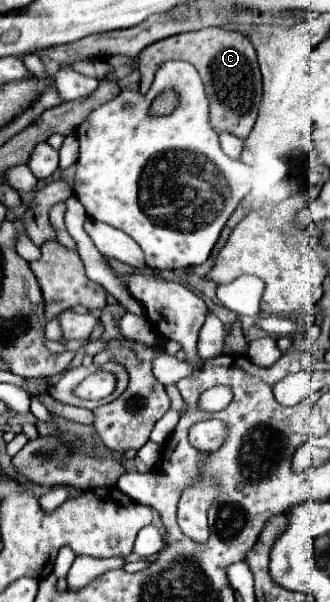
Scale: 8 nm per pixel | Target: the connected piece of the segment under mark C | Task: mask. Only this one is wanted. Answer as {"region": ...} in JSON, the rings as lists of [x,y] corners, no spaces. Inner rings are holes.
{"region":[[[206,27],[192,33],[182,33],[176,37],[168,37],[164,41],[156,41],[156,45],[150,45],[140,53],[140,93],[146,93],[154,81],[154,75],[158,67],[166,61],[182,59],[192,63],[204,81],[208,103],[210,103],[210,125],[216,133],[232,133],[240,139],[246,139],[252,131],[252,125],[256,121],[260,97],[262,97],[262,75],[256,61],[256,51],[248,37],[244,37],[238,31],[226,31],[222,27]],[[254,89],[254,97],[250,95]]]}

